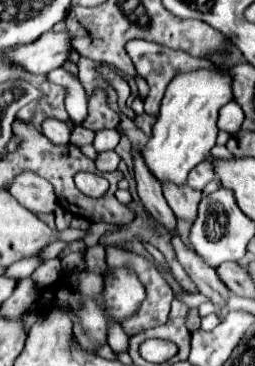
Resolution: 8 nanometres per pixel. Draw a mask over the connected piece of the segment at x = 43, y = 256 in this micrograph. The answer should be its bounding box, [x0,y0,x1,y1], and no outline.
[39,243,65,263]

